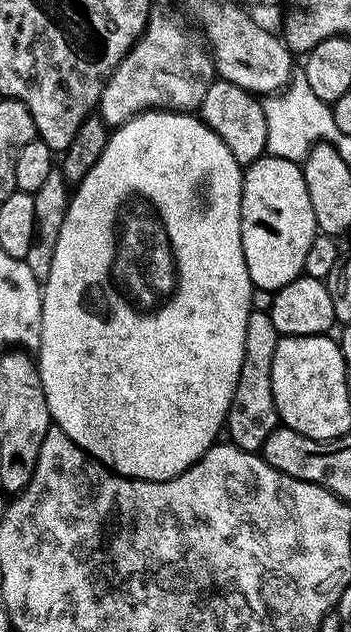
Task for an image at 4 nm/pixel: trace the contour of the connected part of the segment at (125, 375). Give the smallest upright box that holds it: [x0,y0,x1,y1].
[38,110,254,482]

